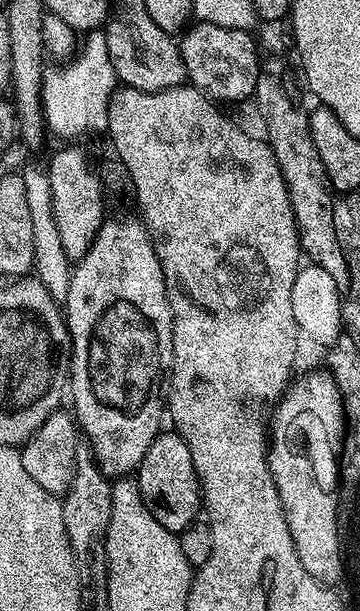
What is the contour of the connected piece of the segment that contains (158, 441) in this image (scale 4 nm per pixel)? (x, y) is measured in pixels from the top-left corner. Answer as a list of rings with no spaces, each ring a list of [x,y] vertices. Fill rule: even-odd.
[[[167,430],[156,437],[153,445],[149,445],[149,453],[145,453],[137,468],[137,482],[153,517],[157,517],[165,529],[182,533],[200,518],[201,484],[189,445],[174,430]]]

